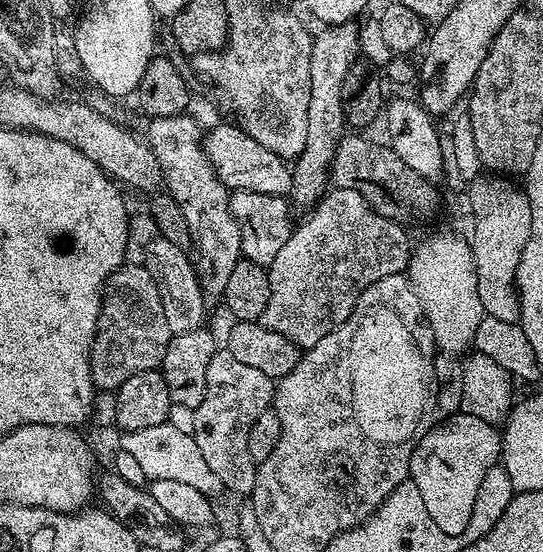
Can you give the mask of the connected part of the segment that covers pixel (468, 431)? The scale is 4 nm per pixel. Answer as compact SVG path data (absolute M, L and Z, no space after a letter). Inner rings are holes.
M458 410L438 419L433 427L419 438L409 463L409 479L419 486L425 513L435 526L448 536L458 536L471 522L475 498L487 470L498 467L501 459L501 432L498 425L488 424L475 414ZM445 419L445 420L441 420Z

